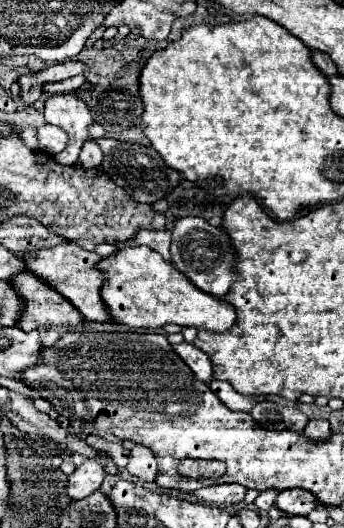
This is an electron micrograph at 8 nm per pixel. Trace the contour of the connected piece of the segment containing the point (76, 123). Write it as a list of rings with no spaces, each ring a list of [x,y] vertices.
[[[56,94],[46,100],[44,116],[48,124],[54,124],[70,134],[70,144],[66,150],[54,156],[56,162],[62,166],[74,164],[84,140],[88,138],[88,128],[92,126],[88,106],[74,94]]]

